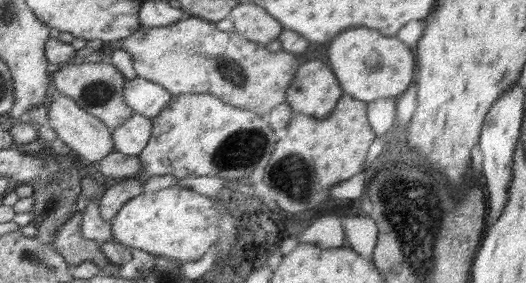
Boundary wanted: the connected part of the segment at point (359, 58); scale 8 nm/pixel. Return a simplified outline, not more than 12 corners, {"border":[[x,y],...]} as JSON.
{"border":[[347,29],[327,62],[345,95],[402,95],[413,53],[377,29]]}

